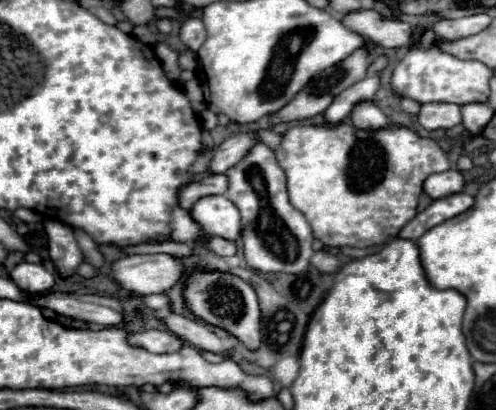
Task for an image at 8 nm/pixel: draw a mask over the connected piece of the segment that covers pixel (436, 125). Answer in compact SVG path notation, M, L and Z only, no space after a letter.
M424 103L418 113L418 123L424 129L450 129L462 121L460 105L456 103Z

